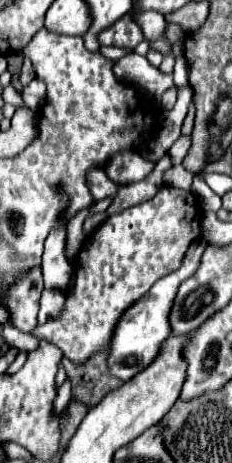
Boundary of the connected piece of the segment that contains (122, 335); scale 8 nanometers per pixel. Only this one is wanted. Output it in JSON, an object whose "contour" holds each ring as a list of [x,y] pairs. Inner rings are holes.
{"contour":[[[204,240],[194,242],[188,248],[188,254],[184,256],[182,266],[176,272],[160,278],[152,286],[152,290],[148,290],[148,294],[144,294],[144,298],[140,298],[140,302],[136,302],[136,306],[130,306],[120,316],[120,322],[116,324],[116,330],[112,334],[112,346],[108,350],[108,370],[112,370],[112,376],[116,376],[122,382],[126,382],[134,374],[138,374],[140,370],[144,370],[152,362],[152,358],[158,354],[160,344],[172,334],[170,324],[168,324],[168,312],[170,312],[172,300],[176,296],[176,290],[178,290],[180,282],[184,282],[186,278],[190,278],[198,270],[200,258],[202,258],[204,250],[206,250],[206,242]]]}

